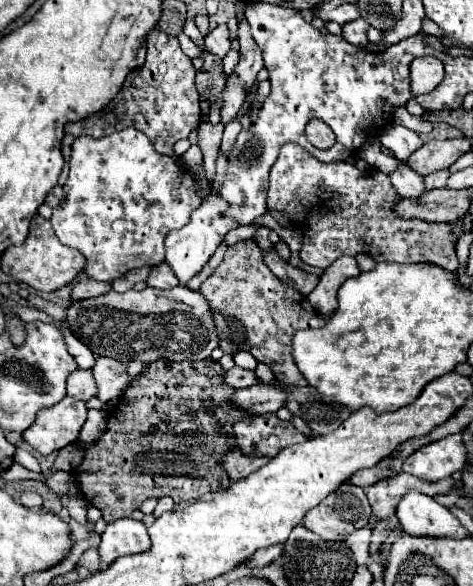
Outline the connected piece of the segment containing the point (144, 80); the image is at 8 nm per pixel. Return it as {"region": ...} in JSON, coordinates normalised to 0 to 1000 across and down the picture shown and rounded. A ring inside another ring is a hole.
{"region":[[[323,51],[311,65],[311,102],[298,116],[281,119],[247,167],[214,191],[137,215],[142,229],[163,232],[230,232],[256,218],[290,218],[307,225],[323,253],[349,266],[366,266],[366,246],[395,235],[425,208],[421,157],[412,150],[412,116],[404,102],[387,92],[378,68],[353,61],[340,51]]]}

